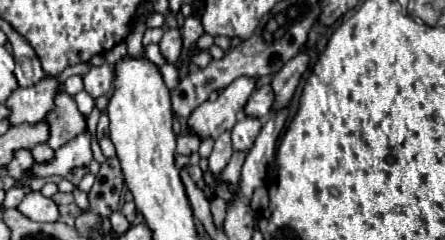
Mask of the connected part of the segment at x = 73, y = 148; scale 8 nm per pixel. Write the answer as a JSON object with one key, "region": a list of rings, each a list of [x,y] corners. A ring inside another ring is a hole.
{"region":[[[85,131],[71,139],[67,145],[55,151],[55,159],[49,163],[35,163],[31,173],[33,177],[49,177],[49,175],[69,175],[75,167],[87,167],[93,161],[91,153],[91,135]]]}

